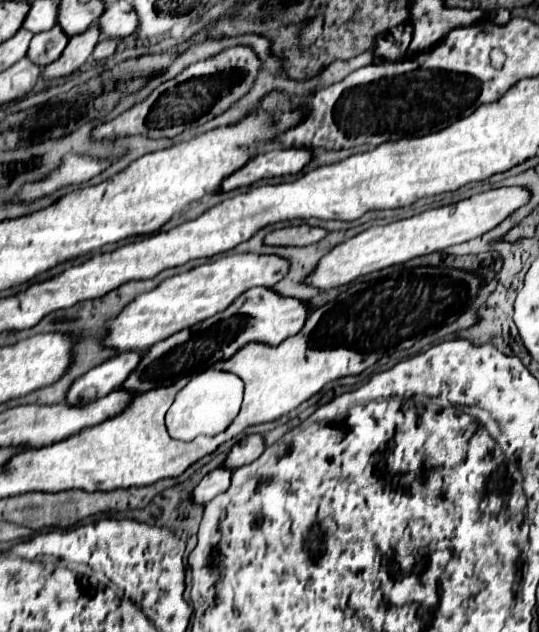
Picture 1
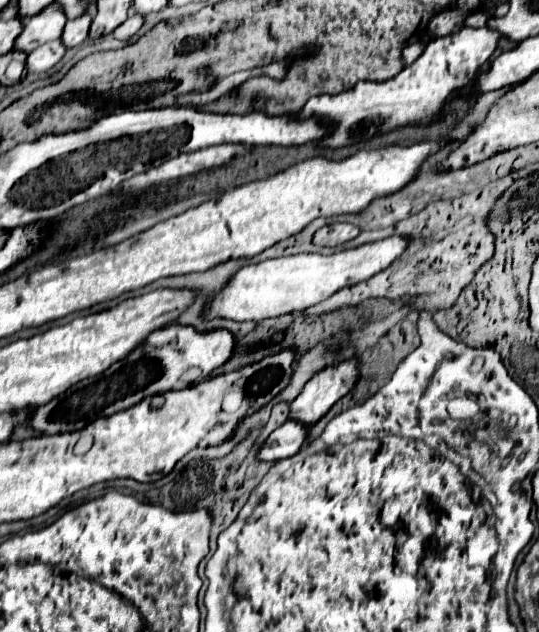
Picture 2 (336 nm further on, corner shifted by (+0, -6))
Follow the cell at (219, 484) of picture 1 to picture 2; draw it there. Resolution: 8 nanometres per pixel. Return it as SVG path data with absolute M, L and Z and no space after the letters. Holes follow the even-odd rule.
M287 420L261 444L257 454L259 462L277 462L297 454L305 436L307 436L307 428L303 424Z

